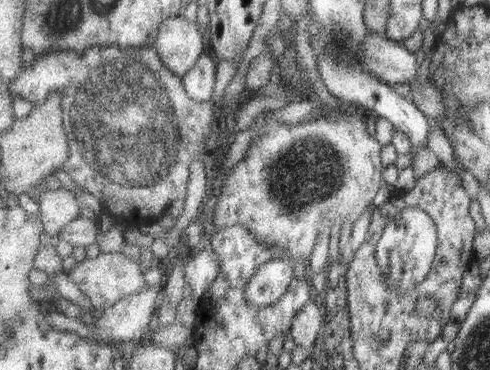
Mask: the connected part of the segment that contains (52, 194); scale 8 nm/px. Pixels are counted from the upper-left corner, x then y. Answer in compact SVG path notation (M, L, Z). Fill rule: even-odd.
M71 188L46 189L36 200L39 205L39 220L50 236L58 237L69 223L81 218L81 203Z

